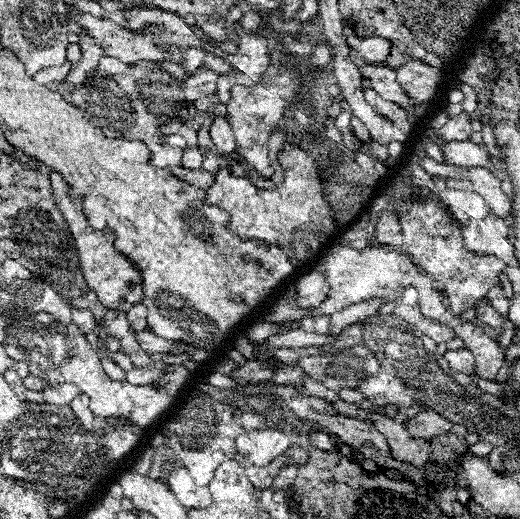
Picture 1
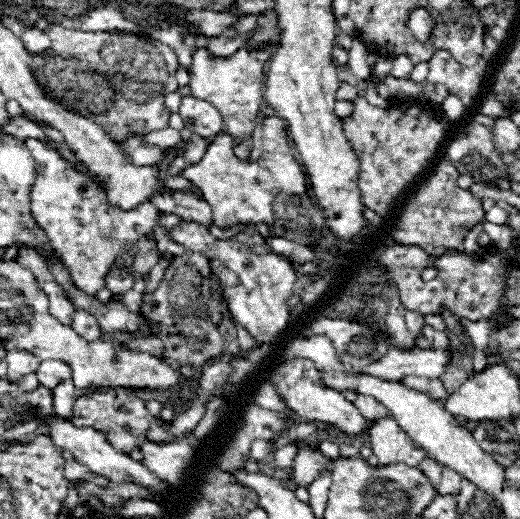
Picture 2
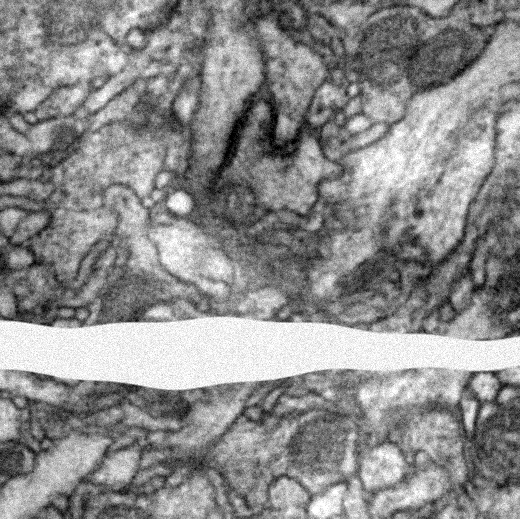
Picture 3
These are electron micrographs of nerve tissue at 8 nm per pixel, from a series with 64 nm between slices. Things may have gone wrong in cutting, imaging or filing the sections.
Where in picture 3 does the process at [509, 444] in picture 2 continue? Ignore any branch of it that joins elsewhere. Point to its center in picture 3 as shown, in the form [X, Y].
[14, 459]

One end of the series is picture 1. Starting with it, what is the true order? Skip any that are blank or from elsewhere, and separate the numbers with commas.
1, 3, 2

